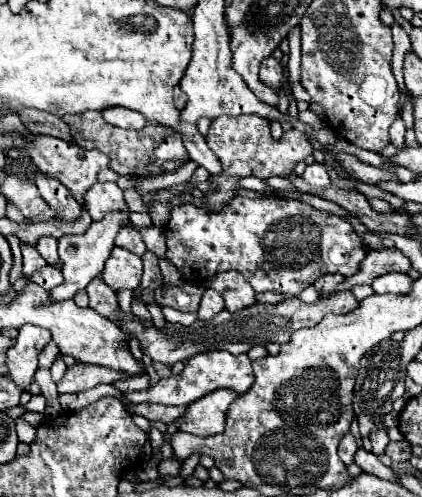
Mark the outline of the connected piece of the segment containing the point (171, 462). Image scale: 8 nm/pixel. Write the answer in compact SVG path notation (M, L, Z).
M164 459L164 461L160 461L160 465L158 465L158 473L160 475L178 475L180 473L180 461L176 461L176 459Z

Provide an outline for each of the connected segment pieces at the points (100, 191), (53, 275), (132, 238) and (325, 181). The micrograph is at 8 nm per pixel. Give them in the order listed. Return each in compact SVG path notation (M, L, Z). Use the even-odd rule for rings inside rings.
M96 183L84 199L86 211L94 221L100 221L108 211L130 211L124 201L122 189L116 183Z
M46 265L46 267L38 269L38 271L34 271L30 275L30 281L36 283L36 285L42 285L44 289L52 289L58 283L62 283L62 271L56 269L56 267L52 267L52 265Z
M124 227L124 229L116 235L116 245L118 245L118 247L124 247L124 249L136 253L136 255L144 255L144 253L146 253L146 245L144 245L140 233L138 233L136 229L132 229L132 227Z
M320 163L308 165L302 177L304 177L304 181L308 181L310 185L318 185L318 187L328 187L328 185L330 185L328 171L326 171L326 167L320 165Z

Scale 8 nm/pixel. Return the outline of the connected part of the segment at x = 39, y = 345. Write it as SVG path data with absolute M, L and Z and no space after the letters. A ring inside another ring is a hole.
M36 325L20 327L20 335L16 337L16 345L8 351L8 377L22 385L30 387L34 381L34 373L38 369L38 353L50 343L48 329Z

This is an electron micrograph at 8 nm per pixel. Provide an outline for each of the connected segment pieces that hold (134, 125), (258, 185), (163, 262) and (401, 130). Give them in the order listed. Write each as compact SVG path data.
M110 107L110 109L104 109L102 117L110 123L110 125L116 125L116 127L122 127L122 129L140 129L146 125L146 119L136 113L136 111L130 111L130 109L124 109L124 107Z
M244 177L244 179L240 179L240 185L244 189L254 189L258 193L268 193L268 195L272 193L272 189L262 179L256 179L256 177Z
M160 259L158 263L160 263L160 271L164 275L164 283L168 283L168 285L180 285L180 283L184 283L180 271L168 259Z
M396 119L390 127L390 143L394 147L404 147L404 133L406 133L406 127L404 127L404 121L402 119Z

